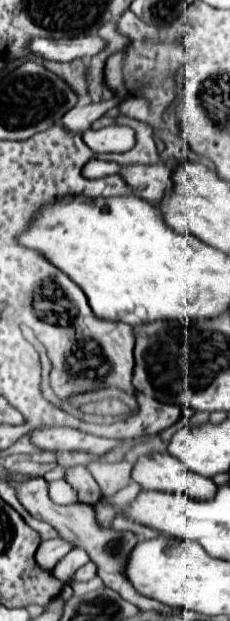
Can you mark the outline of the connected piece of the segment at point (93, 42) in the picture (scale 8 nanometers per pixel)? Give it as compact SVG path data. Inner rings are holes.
M84 35L74 39L32 39L26 43L26 49L36 59L48 61L72 61L96 55L104 47L104 41L98 35Z

